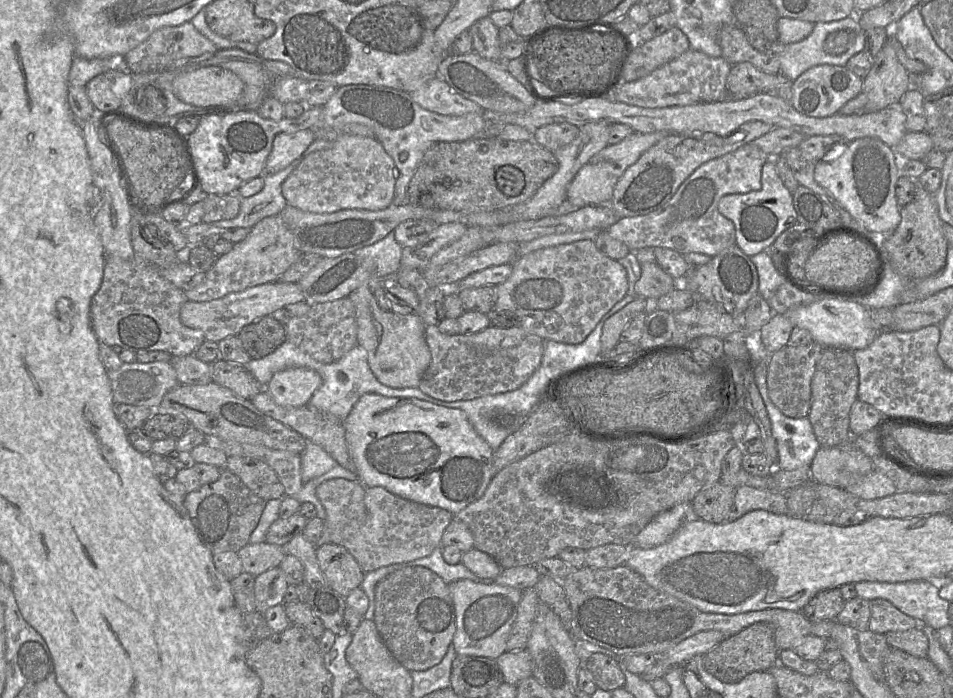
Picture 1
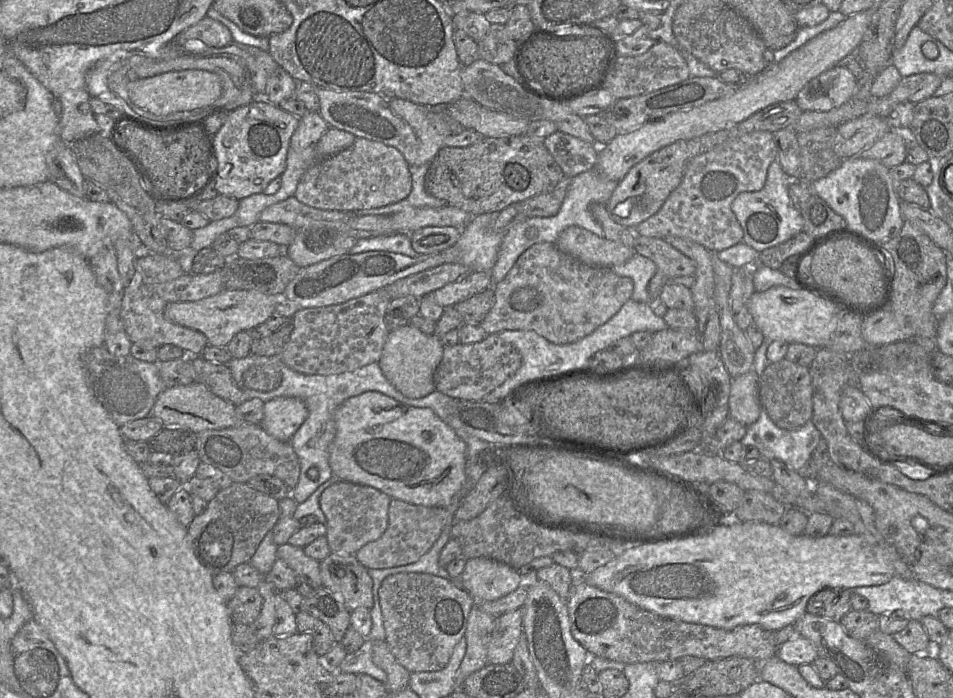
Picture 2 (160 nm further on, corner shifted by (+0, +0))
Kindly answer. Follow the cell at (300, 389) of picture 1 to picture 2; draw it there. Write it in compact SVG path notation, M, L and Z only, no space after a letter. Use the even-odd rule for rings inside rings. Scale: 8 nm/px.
M275 397L264 404L261 426L271 436L290 442L308 417L306 403L298 397Z

